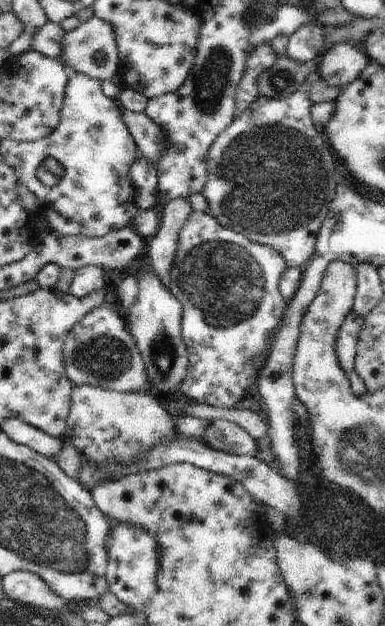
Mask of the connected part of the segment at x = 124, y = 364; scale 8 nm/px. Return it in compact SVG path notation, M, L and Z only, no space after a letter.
M106 301L100 304L96 310L92 310L90 314L82 316L70 329L64 340L62 354L66 378L72 382L73 386L90 385L118 392L136 392L140 391L142 386L149 382L146 365L142 360L142 355L136 346L134 337L127 329L123 312L118 312L112 304Z

